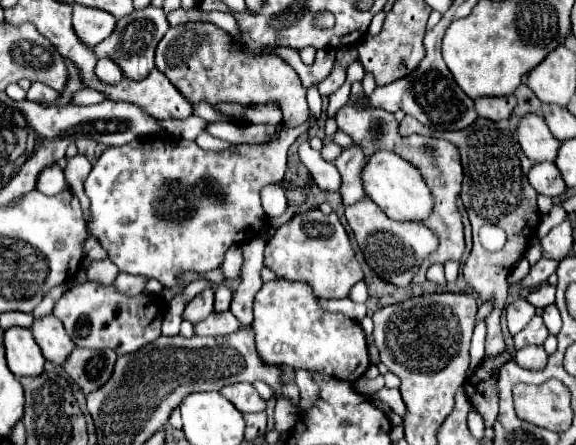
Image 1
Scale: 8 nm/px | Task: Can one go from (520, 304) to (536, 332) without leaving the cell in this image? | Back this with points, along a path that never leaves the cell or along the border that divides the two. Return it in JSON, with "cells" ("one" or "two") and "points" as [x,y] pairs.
{"cells":"two","points":[[513,336],[519,333],[521,329],[524,329],[527,326],[527,323],[529,323],[529,321],[531,321],[531,319],[536,315]]}

